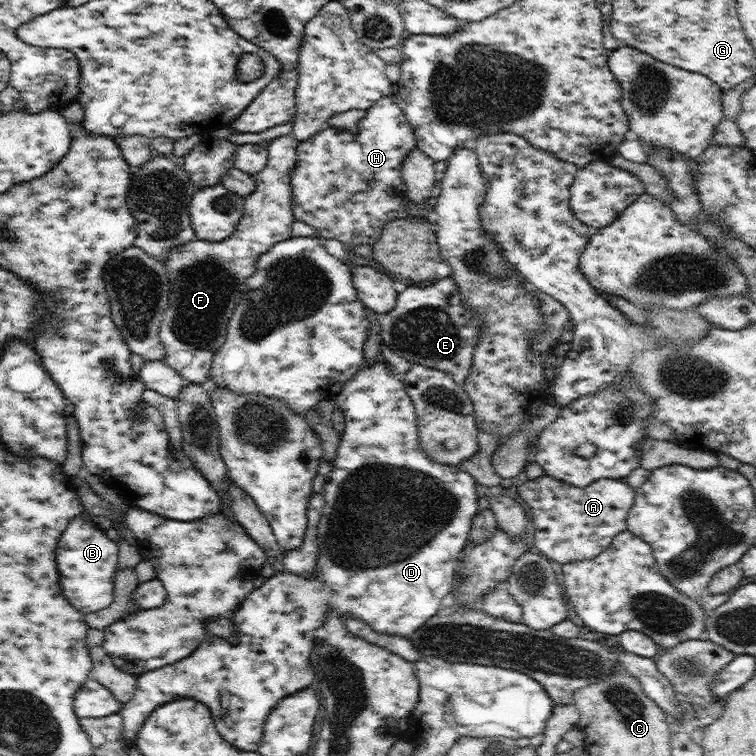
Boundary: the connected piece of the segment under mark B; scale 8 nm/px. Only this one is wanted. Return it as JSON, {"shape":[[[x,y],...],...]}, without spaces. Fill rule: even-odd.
{"shape":[[[82,511],[76,517],[70,519],[70,523],[66,527],[66,531],[62,534],[56,548],[56,563],[58,563],[58,575],[60,575],[60,589],[64,593],[64,597],[72,604],[76,610],[88,613],[98,612],[99,610],[108,608],[115,596],[114,580],[116,572],[118,572],[118,546],[106,534],[105,530],[100,529],[94,520],[93,515]]]}

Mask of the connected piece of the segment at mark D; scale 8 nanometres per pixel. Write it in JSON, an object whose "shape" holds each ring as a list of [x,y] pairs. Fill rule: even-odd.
{"shape":[[[379,359],[372,365],[360,366],[356,370],[356,374],[344,384],[334,401],[336,402],[336,407],[344,412],[345,428],[337,448],[336,459],[330,463],[332,475],[326,479],[324,486],[323,495],[325,505],[318,525],[318,562],[316,562],[314,575],[312,577],[298,576],[298,574],[286,571],[277,572],[275,575],[267,574],[261,586],[255,587],[244,598],[244,602],[240,604],[240,608],[232,615],[232,621],[236,625],[236,637],[234,640],[206,638],[190,656],[186,656],[186,658],[182,658],[178,662],[159,669],[150,669],[148,673],[138,676],[136,692],[132,695],[132,699],[123,705],[123,708],[119,712],[124,721],[122,736],[124,739],[128,739],[131,745],[136,741],[142,723],[146,721],[148,715],[156,707],[160,707],[160,705],[164,705],[164,703],[174,699],[192,697],[208,706],[217,731],[226,742],[232,743],[236,748],[246,752],[258,752],[258,745],[260,745],[260,740],[262,740],[262,735],[264,735],[264,721],[266,721],[266,717],[274,709],[276,703],[286,697],[286,695],[306,688],[308,684],[312,684],[314,670],[312,670],[312,666],[310,665],[310,655],[312,649],[316,646],[316,636],[320,635],[320,631],[324,626],[324,619],[326,619],[326,613],[330,609],[334,609],[340,616],[346,613],[350,617],[358,617],[358,619],[362,619],[372,629],[376,630],[376,632],[409,638],[416,629],[419,629],[428,619],[432,618],[439,607],[450,597],[450,592],[457,577],[456,570],[460,566],[459,559],[461,558],[463,547],[468,544],[468,534],[472,527],[472,521],[474,521],[474,517],[478,512],[481,512],[483,509],[483,503],[478,498],[476,492],[474,478],[457,466],[447,466],[446,464],[431,460],[422,451],[417,432],[417,415],[414,403],[412,403],[410,396],[408,396],[403,381],[400,381],[398,376],[392,374],[392,368],[384,360]]]}

